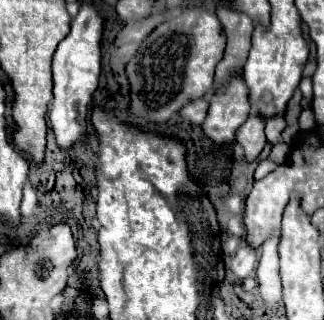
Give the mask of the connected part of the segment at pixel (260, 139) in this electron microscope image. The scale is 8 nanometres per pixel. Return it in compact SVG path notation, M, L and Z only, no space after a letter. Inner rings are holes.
M251 111L247 123L243 123L241 129L237 131L237 143L245 149L247 161L253 161L265 147L267 137L263 129L265 129L265 119L257 111Z

